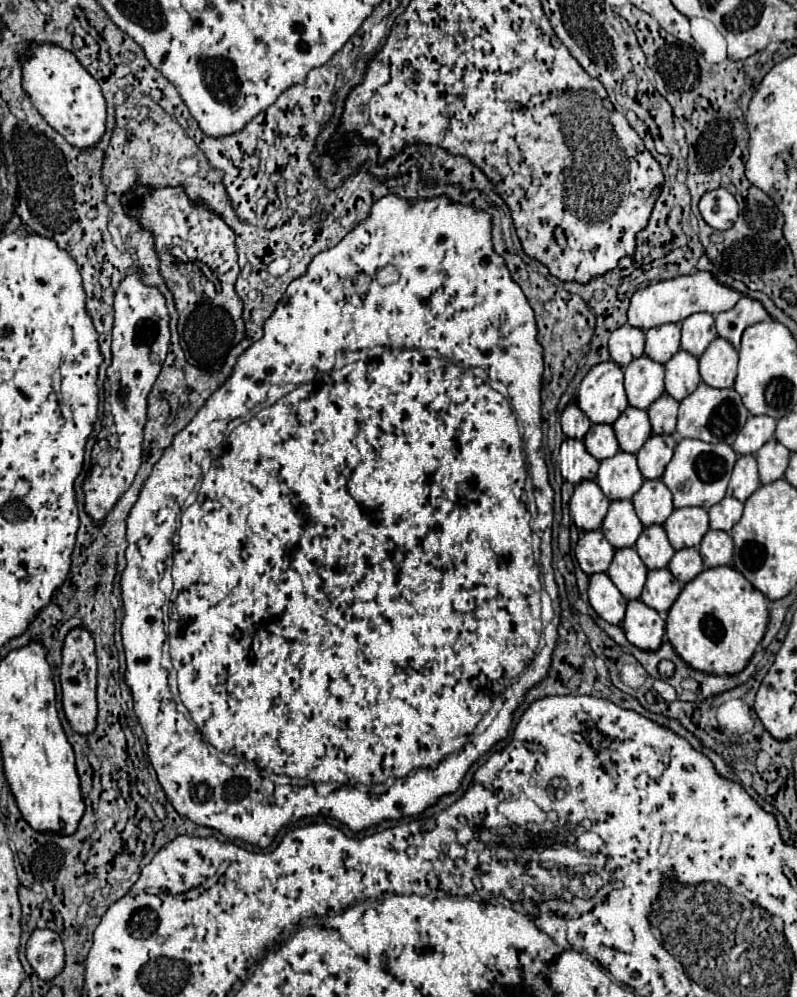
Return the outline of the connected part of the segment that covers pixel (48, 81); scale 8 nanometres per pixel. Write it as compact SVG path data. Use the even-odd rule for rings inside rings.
M33 45L31 57L23 63L23 89L41 117L61 133L69 145L87 151L105 135L105 97L99 83L79 65L75 55L57 45Z

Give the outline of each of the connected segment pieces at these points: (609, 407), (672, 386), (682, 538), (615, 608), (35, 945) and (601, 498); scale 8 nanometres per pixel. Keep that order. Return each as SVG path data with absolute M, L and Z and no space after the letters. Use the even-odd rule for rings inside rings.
M613 361L595 365L579 385L577 407L593 425L613 425L629 407L623 389L623 369Z
M687 351L675 353L665 363L665 393L675 401L683 401L687 395L691 395L699 383L701 377L697 359L693 355L687 355Z
M683 507L675 509L663 527L675 551L699 547L701 539L709 531L709 517L701 507Z
M591 575L589 581L589 603L595 609L595 613L605 619L611 625L621 625L623 615L627 609L625 597L619 593L619 589L611 583L609 575Z
M35 929L27 941L27 961L43 981L51 981L63 971L61 937L49 929Z
M583 481L575 487L575 493L569 501L569 513L573 523L581 531L597 531L607 515L609 499L599 491L595 481Z

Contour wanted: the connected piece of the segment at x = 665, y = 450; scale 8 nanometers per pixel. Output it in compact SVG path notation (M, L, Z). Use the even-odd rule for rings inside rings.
M651 435L649 437L649 441L637 453L639 471L641 471L643 479L649 479L649 481L661 479L667 463L671 461L673 447L675 447L673 437L665 437L665 435Z

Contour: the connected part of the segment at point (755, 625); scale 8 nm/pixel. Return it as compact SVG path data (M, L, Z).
M715 567L701 571L683 587L675 605L669 609L665 635L689 667L709 675L737 675L747 667L755 647L761 643L767 621L767 597L755 591L739 571Z

